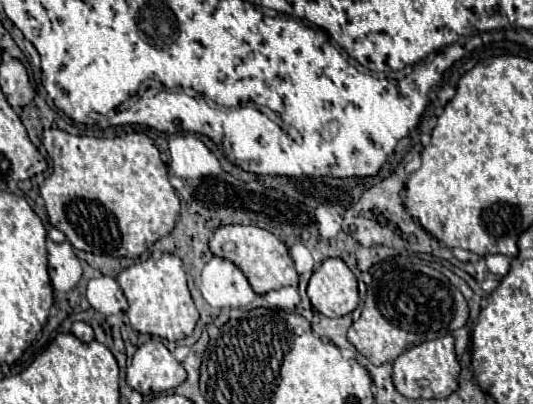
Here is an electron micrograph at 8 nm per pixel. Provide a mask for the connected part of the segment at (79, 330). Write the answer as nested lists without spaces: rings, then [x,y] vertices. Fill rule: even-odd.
[[[75,321],[75,323],[73,323],[73,327],[71,327],[71,333],[73,333],[79,341],[83,341],[83,343],[93,341],[93,329],[91,329],[91,325],[89,325],[89,323]]]

